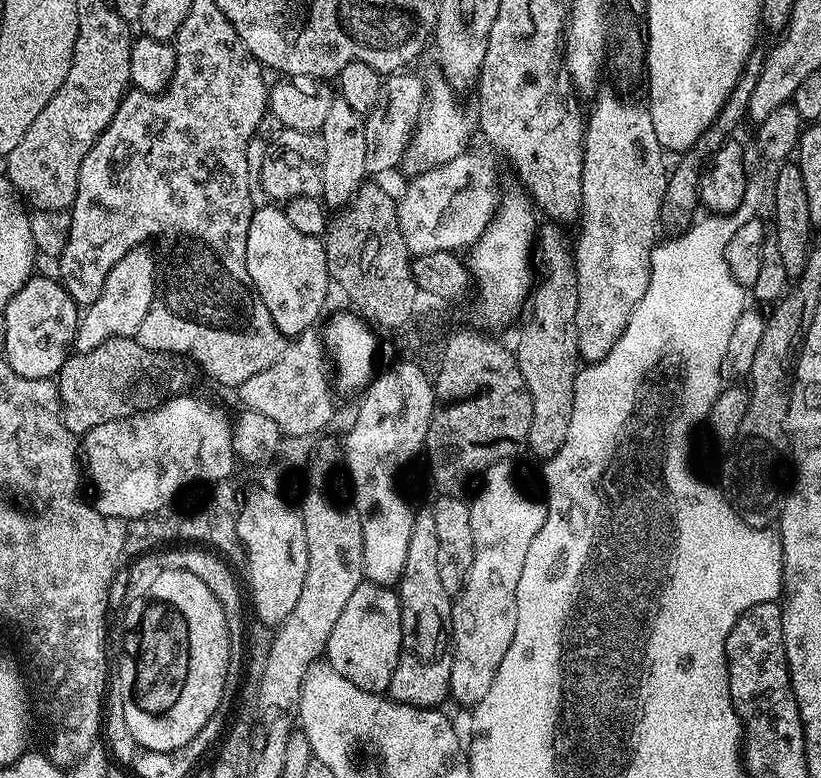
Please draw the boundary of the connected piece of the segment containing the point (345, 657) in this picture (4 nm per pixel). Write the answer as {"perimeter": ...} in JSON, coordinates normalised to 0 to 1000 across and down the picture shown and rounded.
{"perimeter":[[[440,749],[434,761],[426,763],[426,774],[421,774],[417,789],[412,789],[412,799],[407,799],[397,834],[398,852],[403,853],[408,864],[431,877],[431,882],[459,892],[473,888],[480,856],[485,856],[490,823],[487,767],[482,763],[468,766],[468,761],[464,752]]]}

